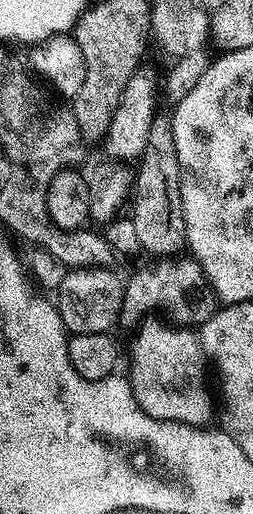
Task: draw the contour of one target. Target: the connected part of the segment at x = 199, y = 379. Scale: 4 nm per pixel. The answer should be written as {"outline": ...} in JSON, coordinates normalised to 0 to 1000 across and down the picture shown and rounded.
{"outline":[[[593,617],[545,644],[545,656],[514,679],[514,724],[506,735],[514,753],[530,759],[545,786],[561,790],[605,815],[743,823],[767,829],[826,825],[826,815],[854,807],[854,784],[830,778],[830,761],[814,755],[814,722],[822,730],[822,700],[798,689],[794,658],[763,642],[731,636],[636,628],[636,619]]]}

